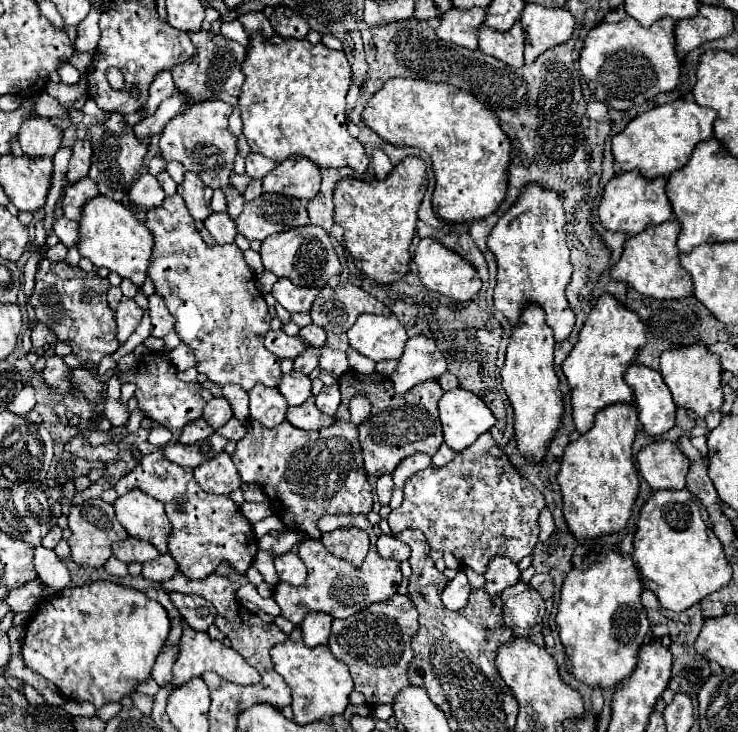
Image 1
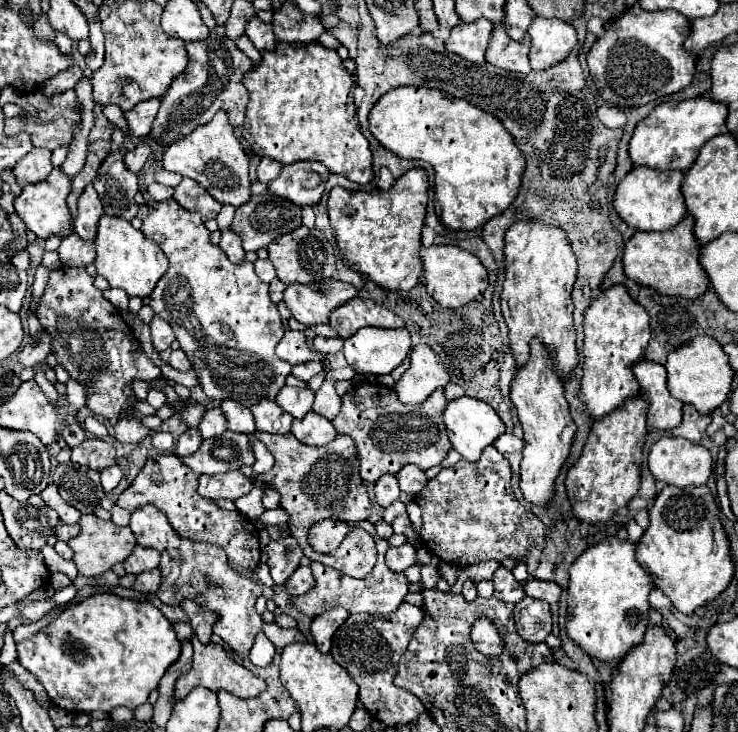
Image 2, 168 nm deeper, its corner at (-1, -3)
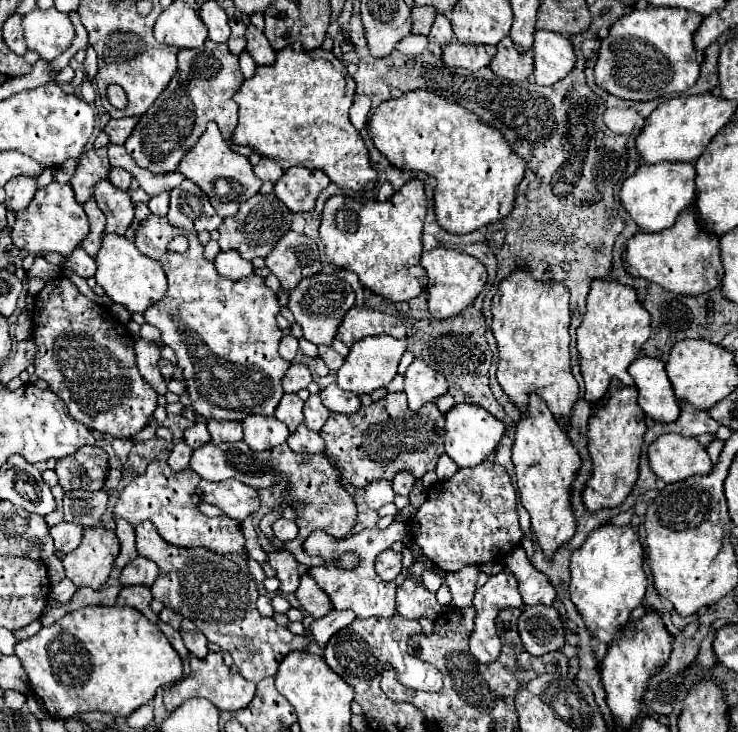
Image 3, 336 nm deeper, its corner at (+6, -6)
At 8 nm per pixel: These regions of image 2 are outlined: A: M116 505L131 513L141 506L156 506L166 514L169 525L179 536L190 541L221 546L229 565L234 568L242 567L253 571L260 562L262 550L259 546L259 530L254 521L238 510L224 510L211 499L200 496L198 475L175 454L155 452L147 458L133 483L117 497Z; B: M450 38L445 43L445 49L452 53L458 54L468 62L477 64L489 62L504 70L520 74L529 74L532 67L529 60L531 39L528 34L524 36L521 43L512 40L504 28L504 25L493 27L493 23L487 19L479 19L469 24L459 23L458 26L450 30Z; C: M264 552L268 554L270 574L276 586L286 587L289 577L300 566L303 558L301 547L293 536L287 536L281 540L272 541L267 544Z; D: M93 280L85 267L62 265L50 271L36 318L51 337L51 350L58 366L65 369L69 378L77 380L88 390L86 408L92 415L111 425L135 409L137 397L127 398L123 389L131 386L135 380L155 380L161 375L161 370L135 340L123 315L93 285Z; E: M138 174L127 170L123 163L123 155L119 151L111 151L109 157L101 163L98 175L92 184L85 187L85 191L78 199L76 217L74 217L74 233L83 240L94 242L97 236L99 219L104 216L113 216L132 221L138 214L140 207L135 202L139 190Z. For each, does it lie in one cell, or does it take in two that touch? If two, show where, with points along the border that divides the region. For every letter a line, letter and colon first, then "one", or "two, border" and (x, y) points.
A: one
B: two, border (494, 27), (485, 50), (486, 61)
C: one
D: one
E: two, border (92, 184), (99, 199), (104, 214)

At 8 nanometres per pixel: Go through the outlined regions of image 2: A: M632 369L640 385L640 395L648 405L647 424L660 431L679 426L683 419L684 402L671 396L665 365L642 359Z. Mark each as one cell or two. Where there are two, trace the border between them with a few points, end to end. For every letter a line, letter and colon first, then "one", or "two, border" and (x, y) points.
A: one

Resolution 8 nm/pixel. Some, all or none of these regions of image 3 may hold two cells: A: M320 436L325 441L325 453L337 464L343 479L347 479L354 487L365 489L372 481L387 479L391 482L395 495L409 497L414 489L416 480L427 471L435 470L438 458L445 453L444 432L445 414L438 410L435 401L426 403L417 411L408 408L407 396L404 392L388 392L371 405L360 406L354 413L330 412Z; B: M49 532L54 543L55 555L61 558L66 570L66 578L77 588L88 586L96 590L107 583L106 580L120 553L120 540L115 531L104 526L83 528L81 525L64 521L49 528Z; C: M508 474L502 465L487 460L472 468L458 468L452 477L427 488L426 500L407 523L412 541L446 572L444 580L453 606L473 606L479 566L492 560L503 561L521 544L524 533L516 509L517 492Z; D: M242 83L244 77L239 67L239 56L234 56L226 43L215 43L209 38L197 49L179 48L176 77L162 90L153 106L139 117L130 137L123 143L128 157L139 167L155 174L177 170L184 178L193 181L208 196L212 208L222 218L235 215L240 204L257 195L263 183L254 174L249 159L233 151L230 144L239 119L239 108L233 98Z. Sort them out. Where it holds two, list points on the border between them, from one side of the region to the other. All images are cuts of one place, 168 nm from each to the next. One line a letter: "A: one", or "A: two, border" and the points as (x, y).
A: two, border (417, 479), (408, 471), (402, 470), (398, 471), (391, 481)
B: two, border (83, 528), (81, 541), (61, 558)
C: two, border (478, 566), (466, 564), (456, 571), (446, 572)
D: two, border (229, 142), (221, 136), (217, 124), (210, 120), (184, 153), (177, 169)

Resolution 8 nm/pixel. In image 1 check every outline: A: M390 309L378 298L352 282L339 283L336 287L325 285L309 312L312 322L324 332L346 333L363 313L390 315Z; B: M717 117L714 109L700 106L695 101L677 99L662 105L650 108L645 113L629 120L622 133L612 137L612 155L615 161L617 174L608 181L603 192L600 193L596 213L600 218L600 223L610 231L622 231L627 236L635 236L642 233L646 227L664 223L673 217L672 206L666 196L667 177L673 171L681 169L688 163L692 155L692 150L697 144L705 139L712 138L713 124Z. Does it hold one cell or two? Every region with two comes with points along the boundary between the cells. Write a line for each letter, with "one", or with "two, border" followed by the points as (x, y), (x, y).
A: one
B: two, border (618, 173), (620, 171), (637, 169), (646, 178), (653, 178), (658, 175), (666, 178)

